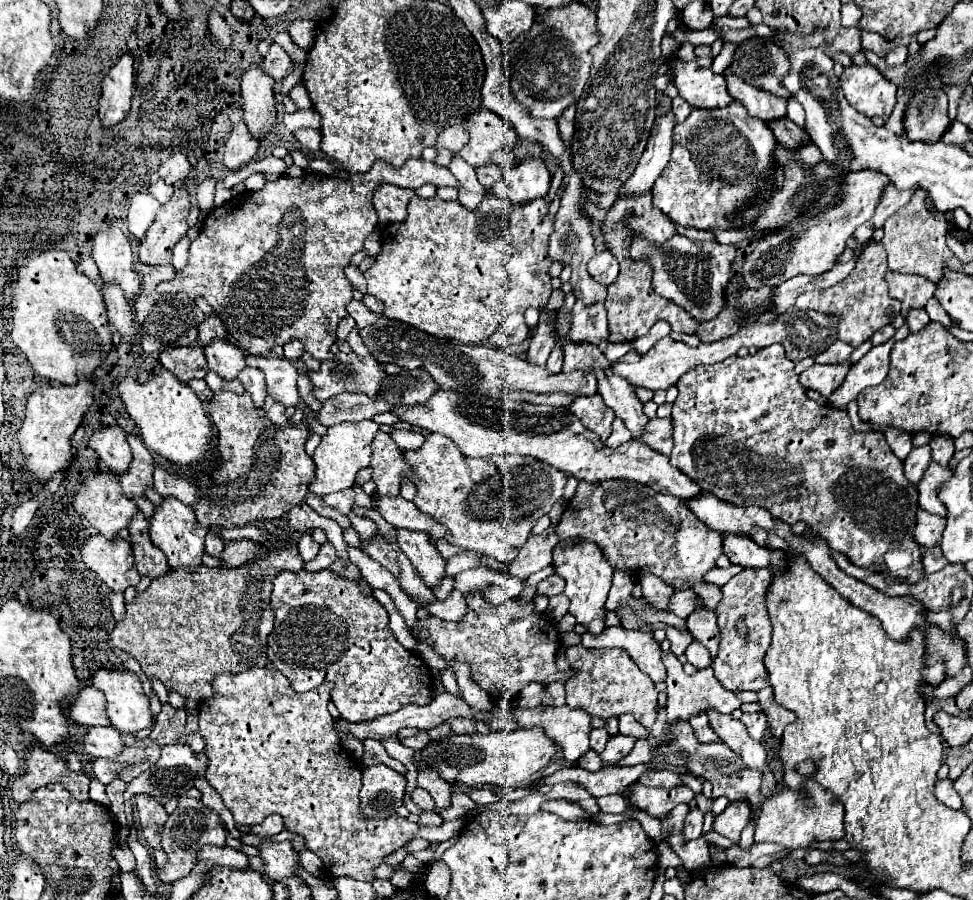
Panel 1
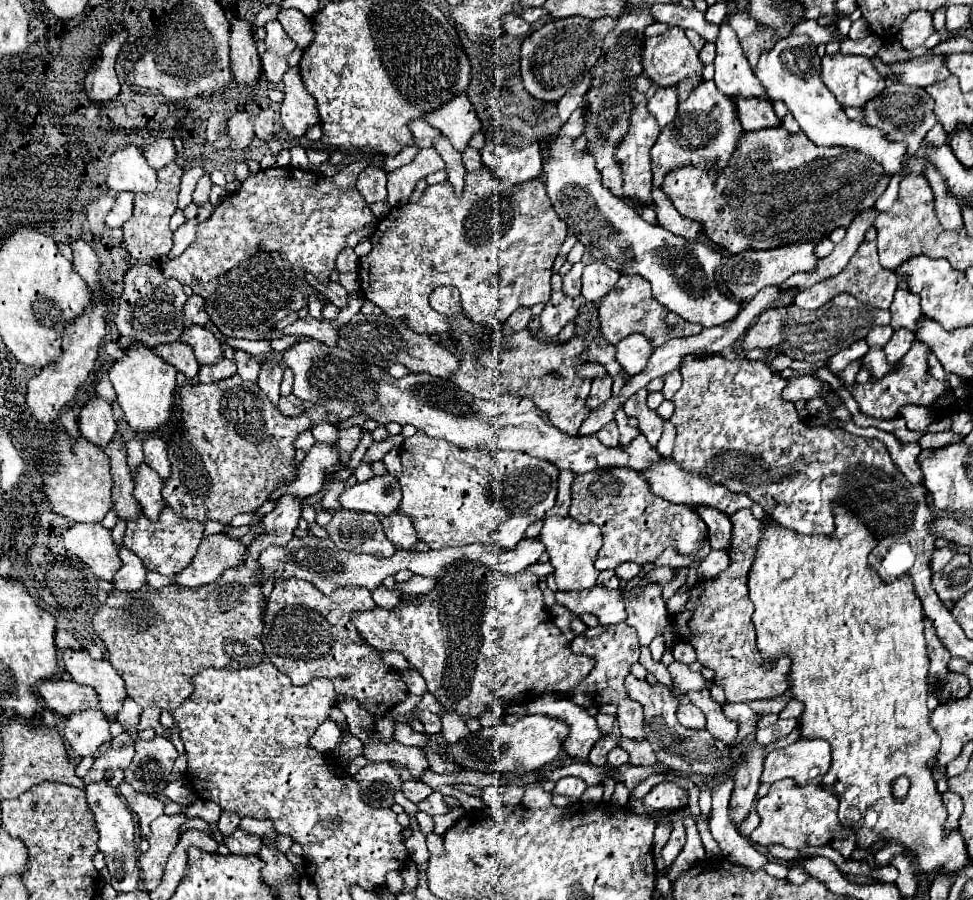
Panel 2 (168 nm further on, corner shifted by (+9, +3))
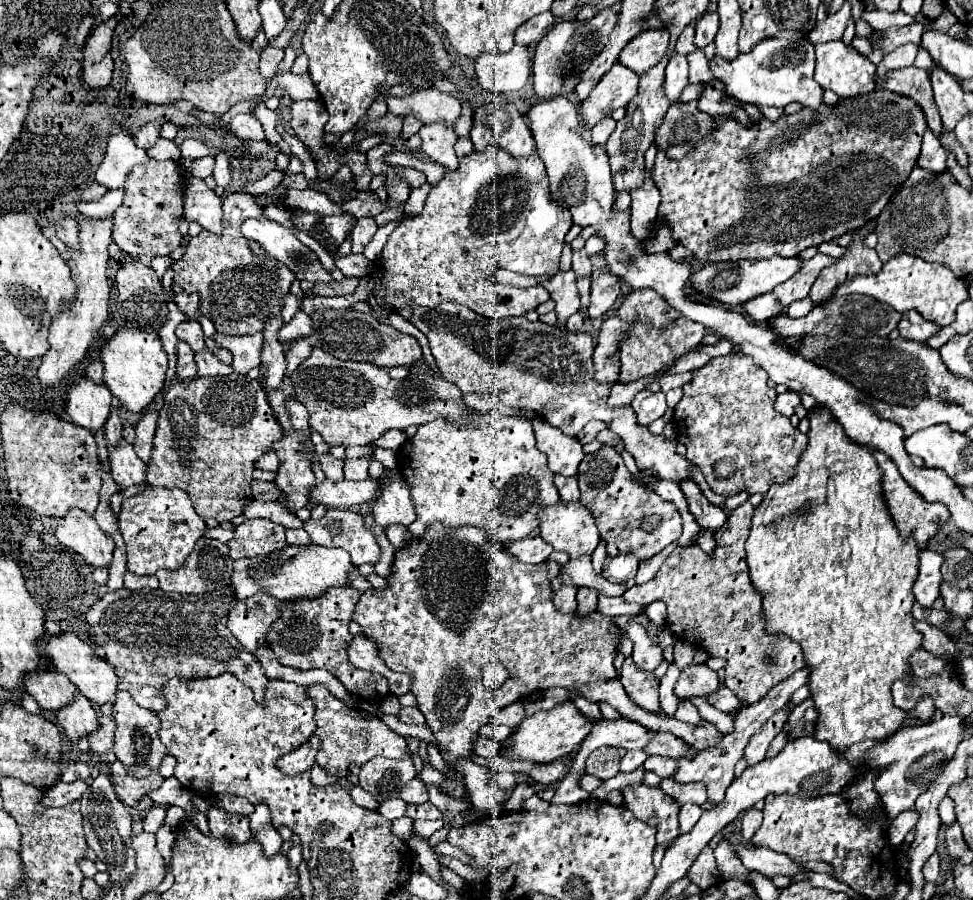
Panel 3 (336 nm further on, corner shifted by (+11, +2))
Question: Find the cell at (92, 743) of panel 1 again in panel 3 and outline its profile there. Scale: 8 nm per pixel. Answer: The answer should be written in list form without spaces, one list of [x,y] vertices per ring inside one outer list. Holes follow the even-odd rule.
[[[80,692],[74,694],[74,700],[56,712],[56,722],[64,728],[66,738],[76,744],[80,734],[90,734],[98,726],[96,712],[86,696]]]

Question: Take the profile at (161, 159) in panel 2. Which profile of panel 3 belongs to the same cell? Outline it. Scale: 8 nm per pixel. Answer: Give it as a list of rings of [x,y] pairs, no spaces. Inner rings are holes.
[[[148,122],[144,128],[140,128],[140,130],[134,134],[136,146],[148,150],[148,148],[158,140],[158,136],[160,136],[158,132],[160,132],[160,122]]]

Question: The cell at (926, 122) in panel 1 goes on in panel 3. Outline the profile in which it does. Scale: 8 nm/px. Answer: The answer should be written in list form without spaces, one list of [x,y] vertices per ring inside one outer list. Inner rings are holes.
[[[872,90],[868,94],[860,94],[854,98],[842,98],[834,106],[822,104],[816,114],[810,108],[802,108],[800,112],[790,114],[790,116],[782,114],[774,122],[760,118],[756,124],[750,124],[750,126],[740,124],[732,116],[714,118],[714,132],[710,134],[710,138],[700,140],[696,144],[696,148],[692,152],[688,152],[684,158],[672,160],[664,154],[664,150],[658,152],[656,162],[654,162],[654,170],[652,170],[652,180],[662,194],[658,220],[672,230],[672,238],[678,244],[692,250],[696,254],[696,258],[702,262],[730,262],[730,260],[744,260],[744,258],[754,260],[754,258],[772,258],[772,256],[792,258],[804,248],[820,246],[822,242],[830,242],[830,240],[834,240],[850,230],[862,228],[866,222],[878,218],[878,214],[888,204],[894,190],[908,178],[908,174],[916,166],[916,160],[920,154],[920,144],[922,144],[922,134],[926,128],[928,128],[928,124],[926,124],[926,118],[924,118],[920,106],[912,98],[906,98],[906,96],[900,96],[900,94],[894,94],[888,90]]]

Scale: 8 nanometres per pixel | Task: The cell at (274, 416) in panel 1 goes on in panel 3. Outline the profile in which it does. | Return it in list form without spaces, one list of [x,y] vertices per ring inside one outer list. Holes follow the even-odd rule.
[[[276,314],[268,318],[264,324],[264,346],[262,346],[262,364],[266,366],[266,388],[276,390],[282,384],[286,360],[284,360],[284,348],[278,338],[278,330],[282,328],[284,320],[282,314]]]

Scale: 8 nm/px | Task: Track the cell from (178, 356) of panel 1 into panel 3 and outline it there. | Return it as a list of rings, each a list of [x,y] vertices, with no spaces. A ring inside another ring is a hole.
[[[178,342],[178,368],[176,376],[180,380],[190,380],[196,378],[196,362],[194,362],[194,352],[186,342]]]

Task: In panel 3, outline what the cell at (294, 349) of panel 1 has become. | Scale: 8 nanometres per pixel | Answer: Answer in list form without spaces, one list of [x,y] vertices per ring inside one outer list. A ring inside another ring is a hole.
[[[288,294],[286,300],[284,300],[284,310],[282,310],[282,316],[284,316],[284,322],[288,322],[296,312],[300,310],[300,298],[294,296],[294,294]]]

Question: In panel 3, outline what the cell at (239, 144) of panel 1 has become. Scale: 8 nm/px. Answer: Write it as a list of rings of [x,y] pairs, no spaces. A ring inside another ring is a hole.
[[[236,114],[228,122],[228,132],[242,140],[266,140],[264,128],[254,114]]]

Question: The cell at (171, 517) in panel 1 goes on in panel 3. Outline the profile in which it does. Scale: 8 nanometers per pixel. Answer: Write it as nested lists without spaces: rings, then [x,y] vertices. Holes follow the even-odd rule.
[[[124,438],[108,454],[108,460],[112,466],[112,476],[118,486],[128,488],[146,482],[146,464],[140,462],[140,458],[136,458],[132,444],[126,442]]]

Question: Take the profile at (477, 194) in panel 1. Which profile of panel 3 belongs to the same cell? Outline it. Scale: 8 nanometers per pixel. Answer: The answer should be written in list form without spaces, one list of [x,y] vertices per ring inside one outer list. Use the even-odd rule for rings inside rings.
[[[444,122],[426,124],[420,128],[420,138],[422,138],[422,152],[430,160],[436,160],[448,170],[456,170],[458,158],[454,154],[454,142],[458,140],[458,136],[452,128],[448,128]]]

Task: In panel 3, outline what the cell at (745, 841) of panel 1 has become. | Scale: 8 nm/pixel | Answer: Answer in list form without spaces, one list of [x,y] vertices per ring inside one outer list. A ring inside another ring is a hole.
[[[756,808],[746,810],[746,814],[742,818],[742,836],[750,842],[752,836],[756,834],[756,830],[760,828],[760,824],[762,824],[762,812]]]

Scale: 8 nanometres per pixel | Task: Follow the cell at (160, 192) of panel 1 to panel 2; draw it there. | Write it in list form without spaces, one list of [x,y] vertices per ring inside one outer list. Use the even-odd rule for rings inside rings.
[[[130,145],[126,149],[118,149],[110,157],[110,169],[108,169],[108,179],[106,179],[108,189],[122,193],[122,191],[132,191],[132,193],[152,193],[158,185],[156,171],[150,169],[146,163],[144,153]]]

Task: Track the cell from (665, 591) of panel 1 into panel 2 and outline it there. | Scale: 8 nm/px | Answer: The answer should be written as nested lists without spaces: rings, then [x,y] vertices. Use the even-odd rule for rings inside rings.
[[[622,563],[620,567],[616,567],[616,575],[618,575],[620,579],[626,579],[626,581],[634,579],[640,571],[642,571],[642,567],[640,567],[638,563]]]

